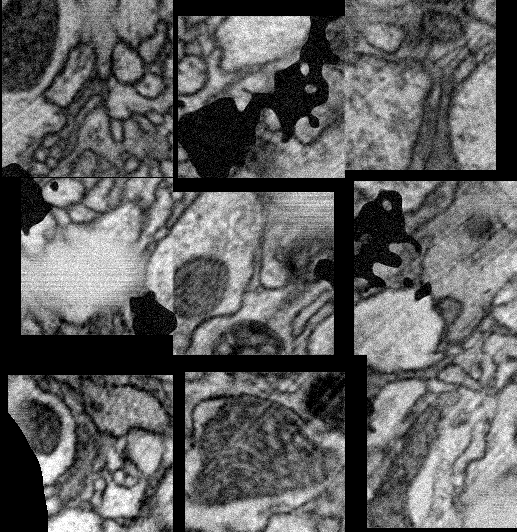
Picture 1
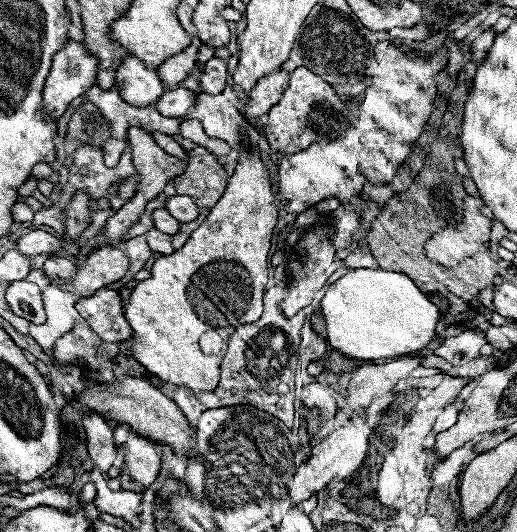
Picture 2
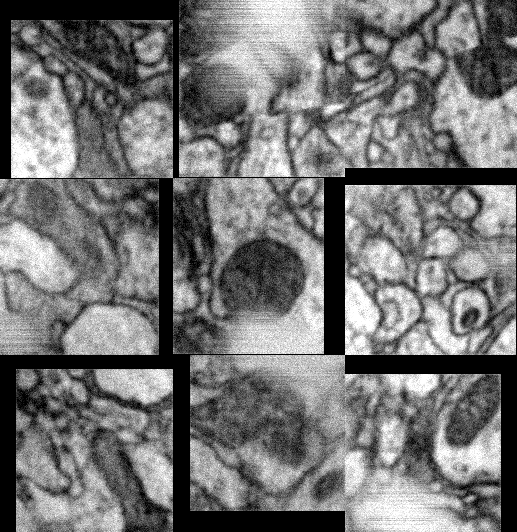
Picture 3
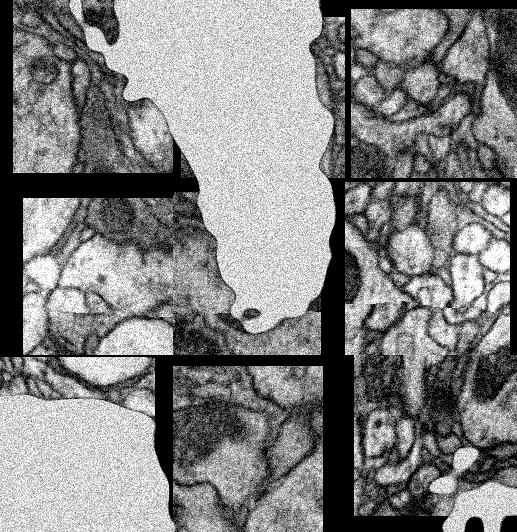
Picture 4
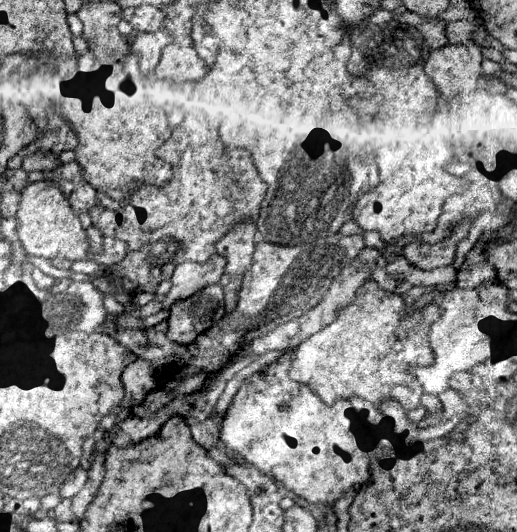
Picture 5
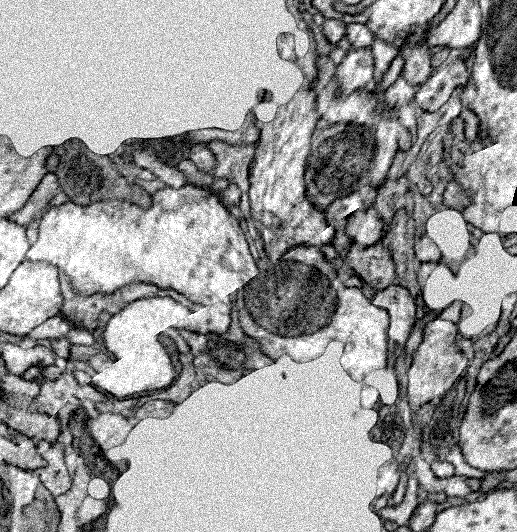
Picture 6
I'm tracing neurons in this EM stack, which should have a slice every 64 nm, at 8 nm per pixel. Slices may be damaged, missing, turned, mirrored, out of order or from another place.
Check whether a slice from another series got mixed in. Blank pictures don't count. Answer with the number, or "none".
5

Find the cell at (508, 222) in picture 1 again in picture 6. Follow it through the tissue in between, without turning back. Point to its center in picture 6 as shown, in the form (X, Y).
(192, 240)

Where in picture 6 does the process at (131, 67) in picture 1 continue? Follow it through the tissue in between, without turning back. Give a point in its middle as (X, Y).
(416, 58)

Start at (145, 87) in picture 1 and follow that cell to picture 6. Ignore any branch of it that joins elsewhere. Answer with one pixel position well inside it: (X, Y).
(356, 70)

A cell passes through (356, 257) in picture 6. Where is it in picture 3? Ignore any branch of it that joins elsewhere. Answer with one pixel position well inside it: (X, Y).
(385, 264)

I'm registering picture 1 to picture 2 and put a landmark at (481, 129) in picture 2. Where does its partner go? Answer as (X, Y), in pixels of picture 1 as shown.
(474, 148)

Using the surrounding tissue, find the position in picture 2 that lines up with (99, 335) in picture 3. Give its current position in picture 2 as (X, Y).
(390, 304)

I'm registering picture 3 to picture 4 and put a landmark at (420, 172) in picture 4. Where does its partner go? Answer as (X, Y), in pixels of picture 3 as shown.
(375, 157)

